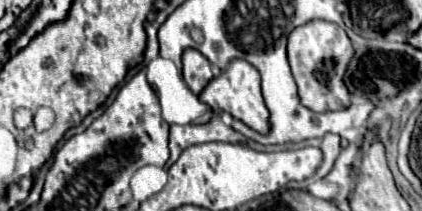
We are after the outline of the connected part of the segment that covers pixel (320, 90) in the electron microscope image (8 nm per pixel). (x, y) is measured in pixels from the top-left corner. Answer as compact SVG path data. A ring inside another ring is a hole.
M312 20L298 26L288 36L288 60L292 66L292 76L298 86L298 96L302 106L312 112L336 112L346 110L350 102L350 90L344 84L344 74L354 56L352 42L344 28L326 20Z

